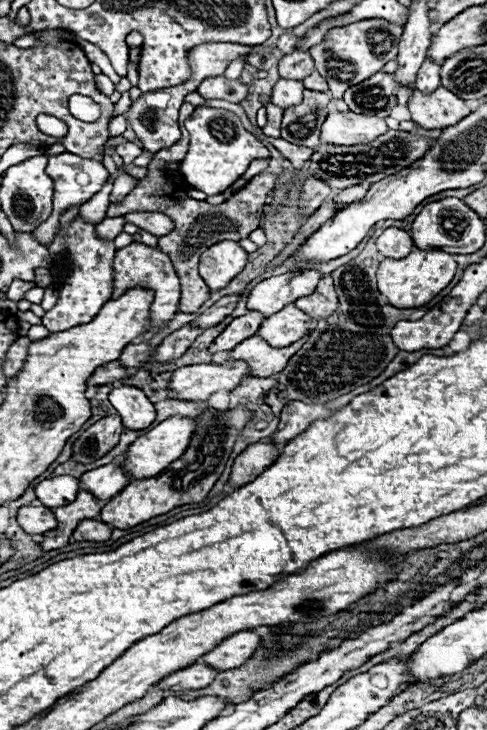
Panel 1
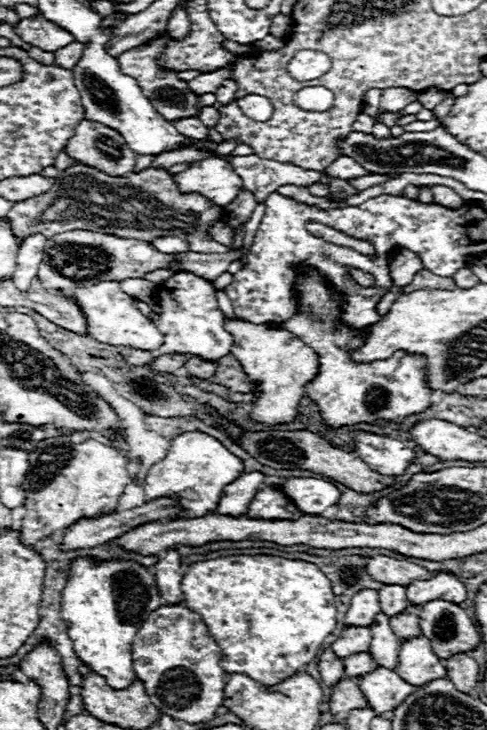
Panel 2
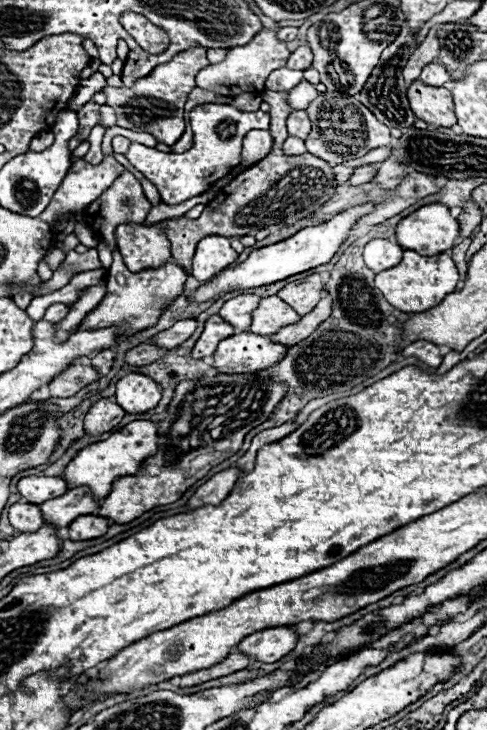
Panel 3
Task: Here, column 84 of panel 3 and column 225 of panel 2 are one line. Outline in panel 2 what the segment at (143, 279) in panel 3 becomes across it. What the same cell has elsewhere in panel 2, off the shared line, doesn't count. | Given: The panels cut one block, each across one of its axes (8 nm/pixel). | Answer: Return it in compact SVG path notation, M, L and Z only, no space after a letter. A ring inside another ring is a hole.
M224 318L224 328L234 338L234 358L242 364L250 380L260 382L254 392L262 392L262 396L254 402L252 420L264 424L292 422L298 416L304 386L318 374L318 354L310 346L302 344L296 336L290 338L290 332L282 328L276 330L270 324L250 324L248 320Z

